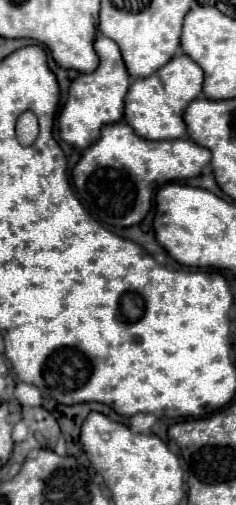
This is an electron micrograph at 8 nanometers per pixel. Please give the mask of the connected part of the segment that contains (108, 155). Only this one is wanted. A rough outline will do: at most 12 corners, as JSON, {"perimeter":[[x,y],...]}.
{"perimeter":[[101,129],[71,177],[107,227],[149,213],[159,185],[197,177],[211,151]]}

